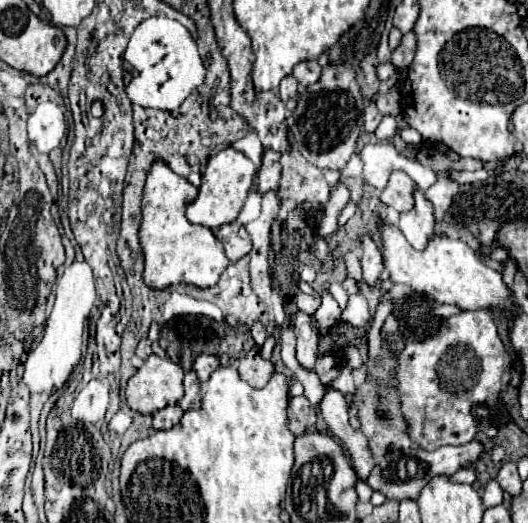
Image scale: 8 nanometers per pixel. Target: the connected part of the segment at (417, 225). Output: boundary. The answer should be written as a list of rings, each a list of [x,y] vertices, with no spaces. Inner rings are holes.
[[[416,191],[416,203],[414,209],[400,215],[398,229],[404,233],[408,243],[422,251],[426,249],[426,241],[434,235],[434,215],[432,215],[432,203],[424,197],[422,191]]]

